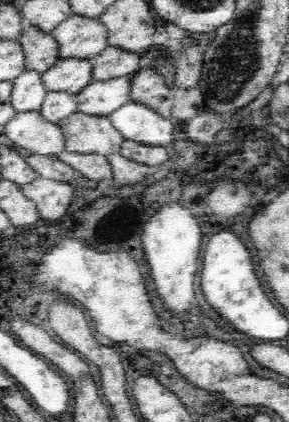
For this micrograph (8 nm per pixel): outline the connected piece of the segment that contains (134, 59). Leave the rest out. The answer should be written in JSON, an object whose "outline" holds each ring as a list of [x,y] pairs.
{"outline":[[[108,44],[103,52],[91,59],[94,66],[93,78],[94,80],[109,80],[110,77],[133,76],[140,69],[140,60],[140,54],[122,46]]]}

